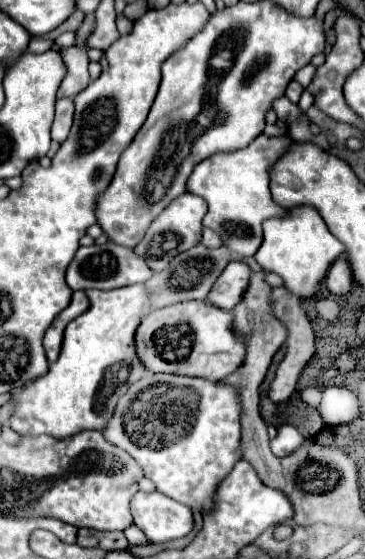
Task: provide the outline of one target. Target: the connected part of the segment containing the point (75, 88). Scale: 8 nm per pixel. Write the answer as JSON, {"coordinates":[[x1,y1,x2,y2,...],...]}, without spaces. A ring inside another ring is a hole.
{"coordinates":[[69,47,69,49,59,49,61,59,67,67,67,73,61,81,59,95,57,99,63,97,75,97,89,85,89,71,87,71,87,49,85,47]]}

